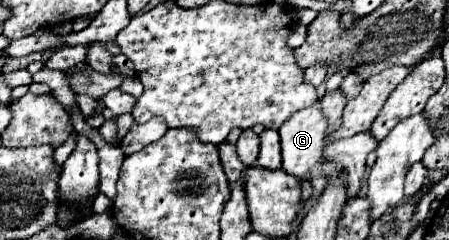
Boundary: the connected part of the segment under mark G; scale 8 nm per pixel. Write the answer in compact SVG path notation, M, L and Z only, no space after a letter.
M319 101L313 107L295 111L279 129L283 171L303 179L319 163L325 147L327 117Z

